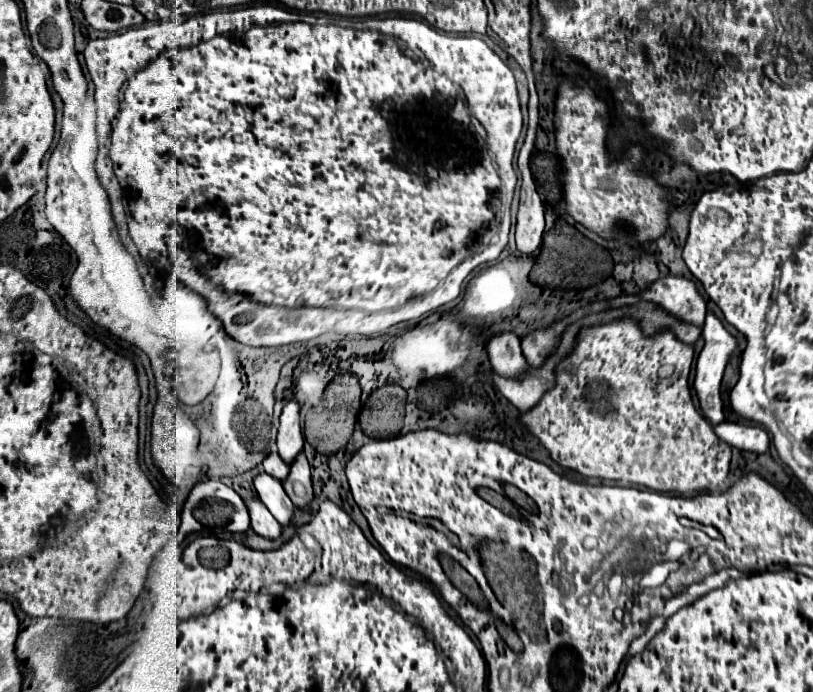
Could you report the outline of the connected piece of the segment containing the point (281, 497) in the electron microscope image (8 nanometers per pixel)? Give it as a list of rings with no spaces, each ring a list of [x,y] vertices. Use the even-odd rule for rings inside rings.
[[[260,471],[254,477],[254,487],[256,487],[260,501],[270,509],[270,513],[278,519],[278,523],[288,525],[292,519],[294,503],[286,495],[282,483],[278,479],[272,479],[272,475],[266,475],[264,471]]]

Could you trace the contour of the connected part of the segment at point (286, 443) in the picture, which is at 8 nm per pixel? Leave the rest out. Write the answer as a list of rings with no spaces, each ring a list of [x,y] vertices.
[[[290,399],[280,415],[278,453],[286,463],[292,463],[292,459],[302,451],[302,445],[304,445],[304,437],[300,425],[300,403],[296,399]]]

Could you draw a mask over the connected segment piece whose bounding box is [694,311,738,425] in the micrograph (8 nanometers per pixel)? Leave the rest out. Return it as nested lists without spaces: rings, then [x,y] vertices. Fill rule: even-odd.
[[[712,311],[706,313],[706,321],[704,321],[704,327],[702,327],[702,337],[704,337],[704,349],[700,351],[698,361],[696,361],[694,389],[698,393],[700,407],[702,407],[704,415],[708,417],[708,421],[712,425],[716,425],[716,423],[724,421],[724,402],[722,397],[720,397],[720,383],[722,383],[728,359],[738,349],[738,341],[724,329],[724,325],[718,321],[718,317]]]

